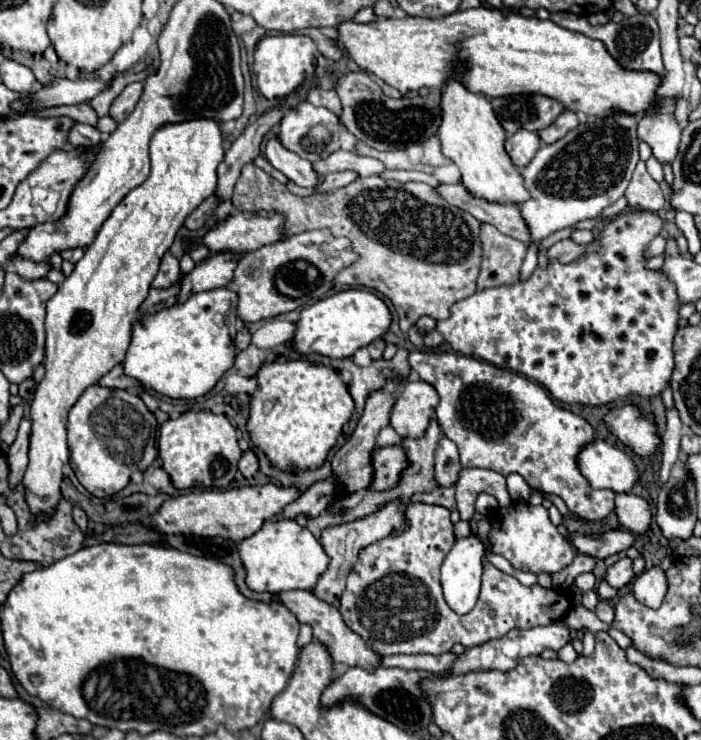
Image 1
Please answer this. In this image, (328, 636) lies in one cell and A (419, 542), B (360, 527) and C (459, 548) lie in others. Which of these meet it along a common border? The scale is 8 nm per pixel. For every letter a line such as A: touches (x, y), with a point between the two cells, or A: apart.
A: touches (357, 632)
B: touches (322, 599)
C: apart

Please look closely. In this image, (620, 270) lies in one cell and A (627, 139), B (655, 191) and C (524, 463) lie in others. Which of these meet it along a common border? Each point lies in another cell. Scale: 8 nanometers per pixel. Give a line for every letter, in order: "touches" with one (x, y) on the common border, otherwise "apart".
A: touches (530, 275)
B: touches (643, 209)
C: touches (511, 370)

